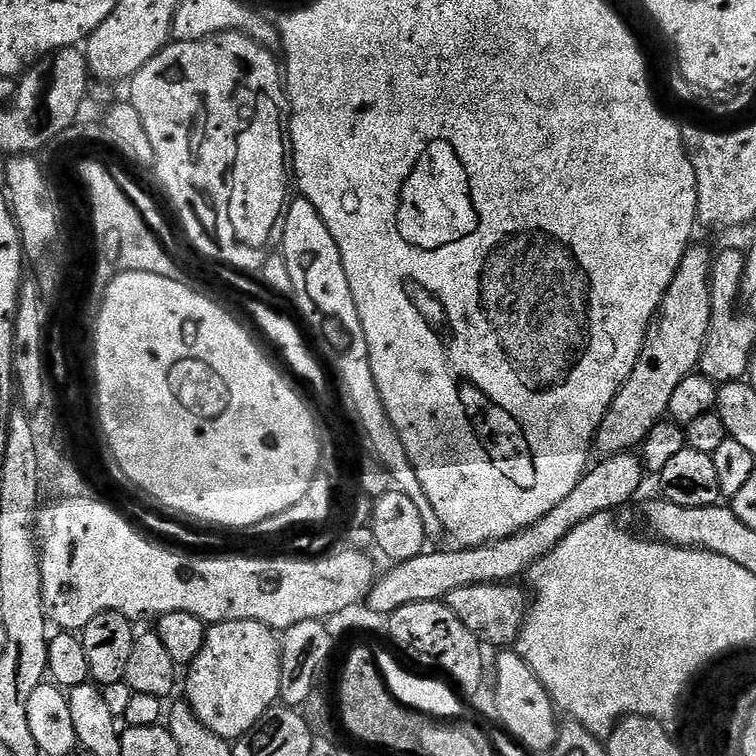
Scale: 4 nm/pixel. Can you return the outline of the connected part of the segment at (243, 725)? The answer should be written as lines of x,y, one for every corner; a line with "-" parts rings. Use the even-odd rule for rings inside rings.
227,620
221,624
211,625
204,634
204,649
198,654
198,658
190,665
192,672
188,676
188,696
187,703
192,705
196,711
196,717
202,721
214,734
218,734
222,739
229,742
235,742
244,735
245,732
251,732
263,721
269,708
273,707
280,700
280,646
282,640
273,629
268,628
262,622
250,622
249,620

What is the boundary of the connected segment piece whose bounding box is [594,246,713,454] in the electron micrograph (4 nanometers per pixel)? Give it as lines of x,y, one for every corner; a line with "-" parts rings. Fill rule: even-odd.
689,247
682,258
674,282
670,282
660,309
648,326
638,362
600,423
594,444
597,449
601,448
601,453
639,449
650,430
668,416
670,398
674,398
676,387
697,371
713,310
709,288
710,256
708,260
707,250
696,247

